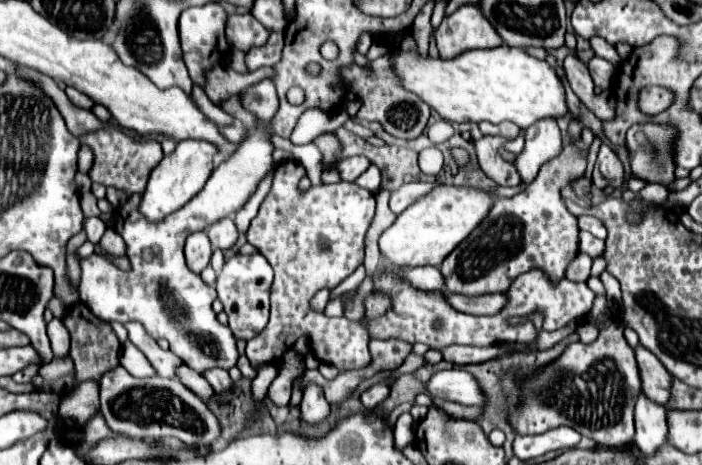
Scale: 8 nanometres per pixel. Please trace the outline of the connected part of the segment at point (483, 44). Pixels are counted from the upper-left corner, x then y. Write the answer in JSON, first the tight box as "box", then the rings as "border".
{"box":[434,5,502,61],"border":[[[462,5],[450,17],[444,17],[434,39],[440,57],[446,61],[470,49],[492,49],[502,45],[494,27],[478,13],[478,5]]]}

